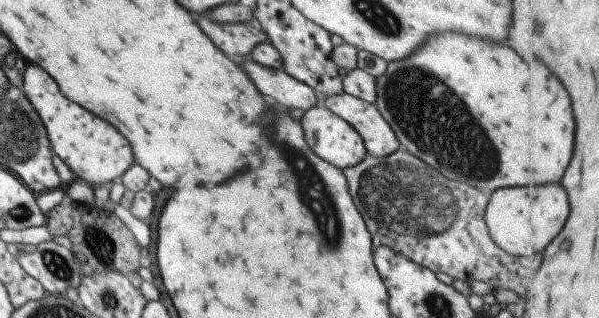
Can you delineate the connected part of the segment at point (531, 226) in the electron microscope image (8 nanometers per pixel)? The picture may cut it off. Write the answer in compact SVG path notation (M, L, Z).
M559 183L499 189L488 199L485 221L489 235L503 251L513 256L539 255L545 251L563 233L571 215L569 193Z

